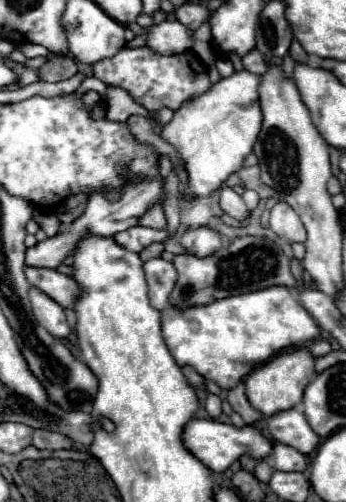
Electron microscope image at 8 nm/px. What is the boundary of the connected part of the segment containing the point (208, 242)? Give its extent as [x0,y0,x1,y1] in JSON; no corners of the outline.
[180,228,222,258]

